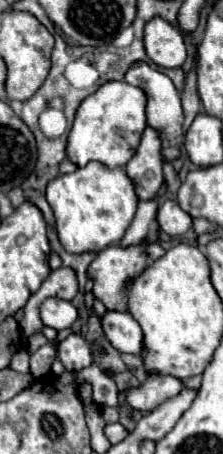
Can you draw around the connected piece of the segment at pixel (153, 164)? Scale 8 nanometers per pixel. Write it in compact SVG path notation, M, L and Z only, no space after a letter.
M147 126L147 130L143 132L143 140L137 148L137 154L127 162L125 172L131 178L139 200L157 198L163 186L163 158L157 130Z

